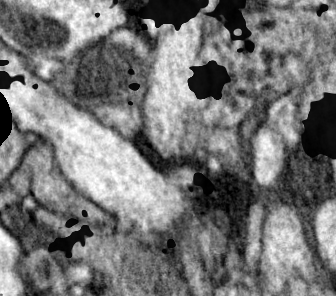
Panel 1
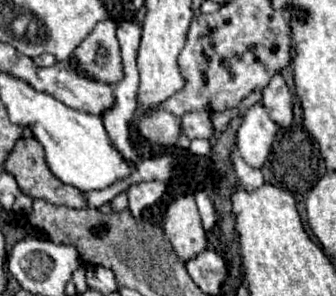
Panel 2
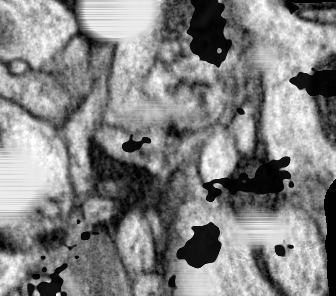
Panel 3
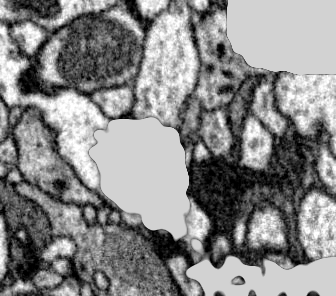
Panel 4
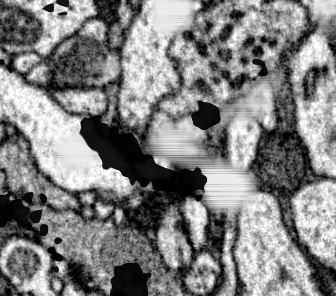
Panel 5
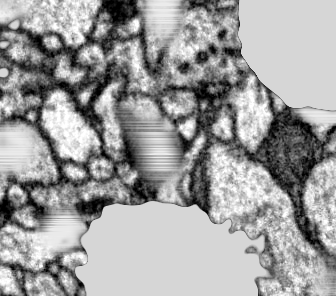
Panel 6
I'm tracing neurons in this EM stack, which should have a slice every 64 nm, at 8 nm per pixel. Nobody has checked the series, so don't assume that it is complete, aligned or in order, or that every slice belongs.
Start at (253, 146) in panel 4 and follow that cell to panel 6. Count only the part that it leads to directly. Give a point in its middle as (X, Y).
(254, 118)

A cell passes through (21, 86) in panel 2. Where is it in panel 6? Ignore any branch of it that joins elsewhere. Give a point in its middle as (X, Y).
(75, 138)

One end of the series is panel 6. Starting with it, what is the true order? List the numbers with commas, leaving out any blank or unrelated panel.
6, 3, 2, 5, 1, 4

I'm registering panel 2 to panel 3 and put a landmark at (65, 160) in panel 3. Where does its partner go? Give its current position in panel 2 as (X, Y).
(104, 147)

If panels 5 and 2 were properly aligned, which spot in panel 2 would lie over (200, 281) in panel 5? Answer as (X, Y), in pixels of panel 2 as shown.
(215, 282)

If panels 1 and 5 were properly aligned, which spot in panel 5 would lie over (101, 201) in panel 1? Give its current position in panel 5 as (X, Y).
(78, 192)

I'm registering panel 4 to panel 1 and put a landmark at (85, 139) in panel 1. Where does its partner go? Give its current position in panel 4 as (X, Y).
(71, 115)

